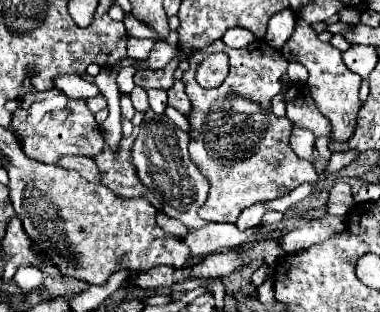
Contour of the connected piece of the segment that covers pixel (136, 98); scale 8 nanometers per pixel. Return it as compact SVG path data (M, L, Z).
M134 88L132 92L130 92L130 98L132 98L132 104L134 104L134 108L138 110L138 112L144 112L144 110L148 110L150 106L148 106L148 96L146 96L146 90L144 88Z

